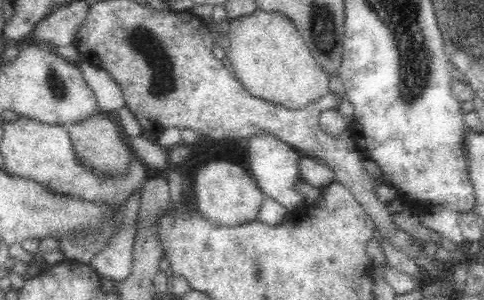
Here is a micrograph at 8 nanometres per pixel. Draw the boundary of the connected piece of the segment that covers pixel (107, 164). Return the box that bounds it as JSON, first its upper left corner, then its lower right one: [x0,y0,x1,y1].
[67,109,132,171]

